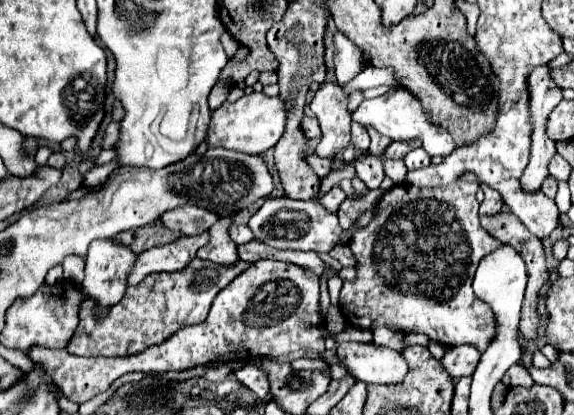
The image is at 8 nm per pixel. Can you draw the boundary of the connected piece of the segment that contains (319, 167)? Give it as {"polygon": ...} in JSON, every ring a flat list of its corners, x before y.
{"polygon":[[309,153,309,155,305,157,305,161,307,161,307,165,311,165,311,169,313,169,320,178,329,174,329,171,331,171,331,163,333,163,333,161,327,161,327,159,319,159,315,153]]}

